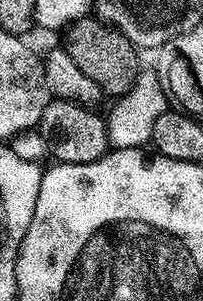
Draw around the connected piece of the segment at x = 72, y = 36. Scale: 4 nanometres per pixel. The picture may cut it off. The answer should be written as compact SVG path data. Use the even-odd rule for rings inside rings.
M95 17L75 20L69 24L64 35L63 49L71 57L71 61L75 61L75 65L79 65L79 69L83 69L83 73L87 73L87 77L91 77L95 85L99 85L102 93L118 97L133 90L139 72L139 51L127 41L127 37L118 34L115 29L104 25Z

